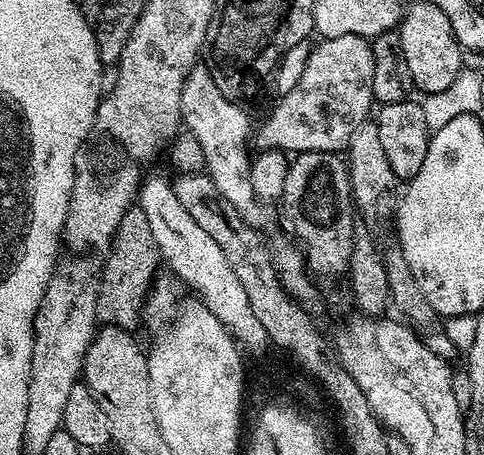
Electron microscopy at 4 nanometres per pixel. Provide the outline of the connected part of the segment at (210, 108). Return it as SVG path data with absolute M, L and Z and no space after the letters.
M203 64L195 65L183 80L181 97L181 121L184 129L199 140L205 157L205 170L210 180L223 192L223 196L241 214L252 216L259 207L259 199L253 193L253 180L249 175L251 167L251 126L249 114L244 105L227 100L212 78L211 72Z

